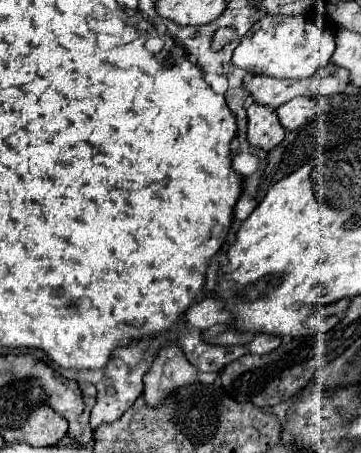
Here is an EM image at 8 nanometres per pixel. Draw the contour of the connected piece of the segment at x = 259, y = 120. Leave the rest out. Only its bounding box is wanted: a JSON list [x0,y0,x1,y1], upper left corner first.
[247,104,285,152]

